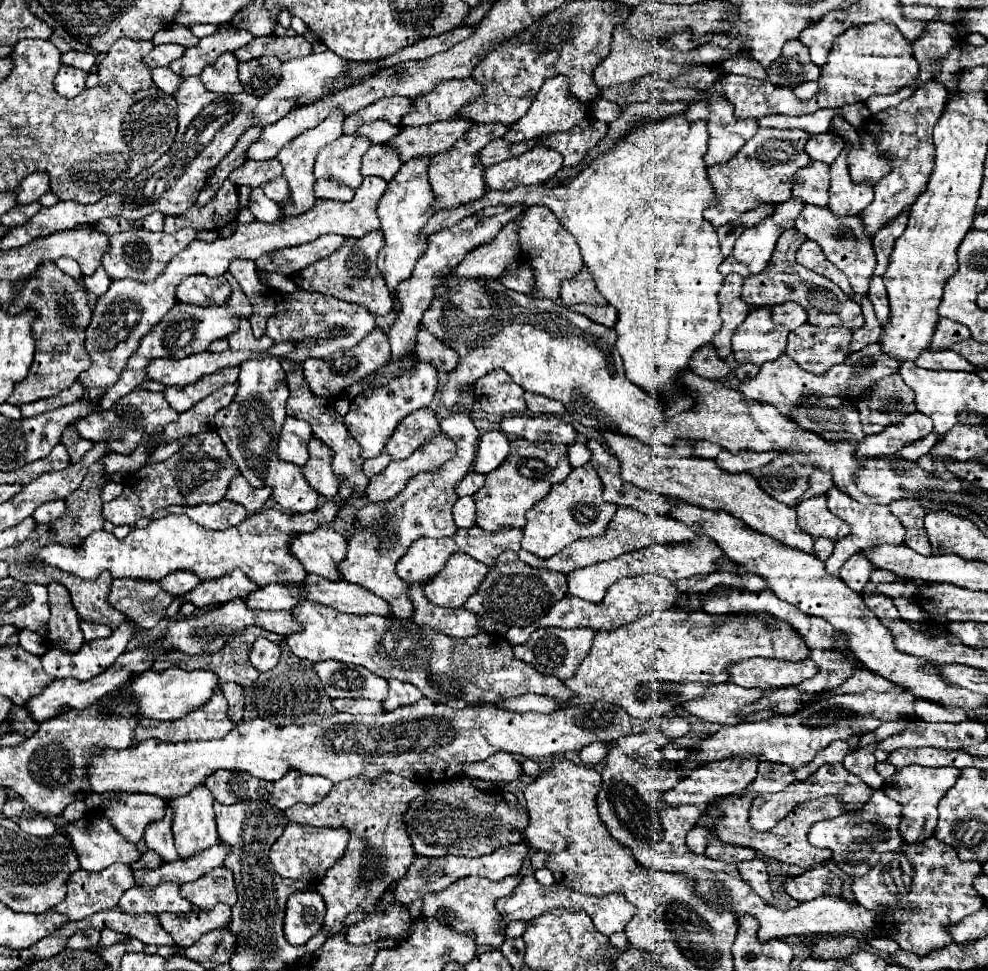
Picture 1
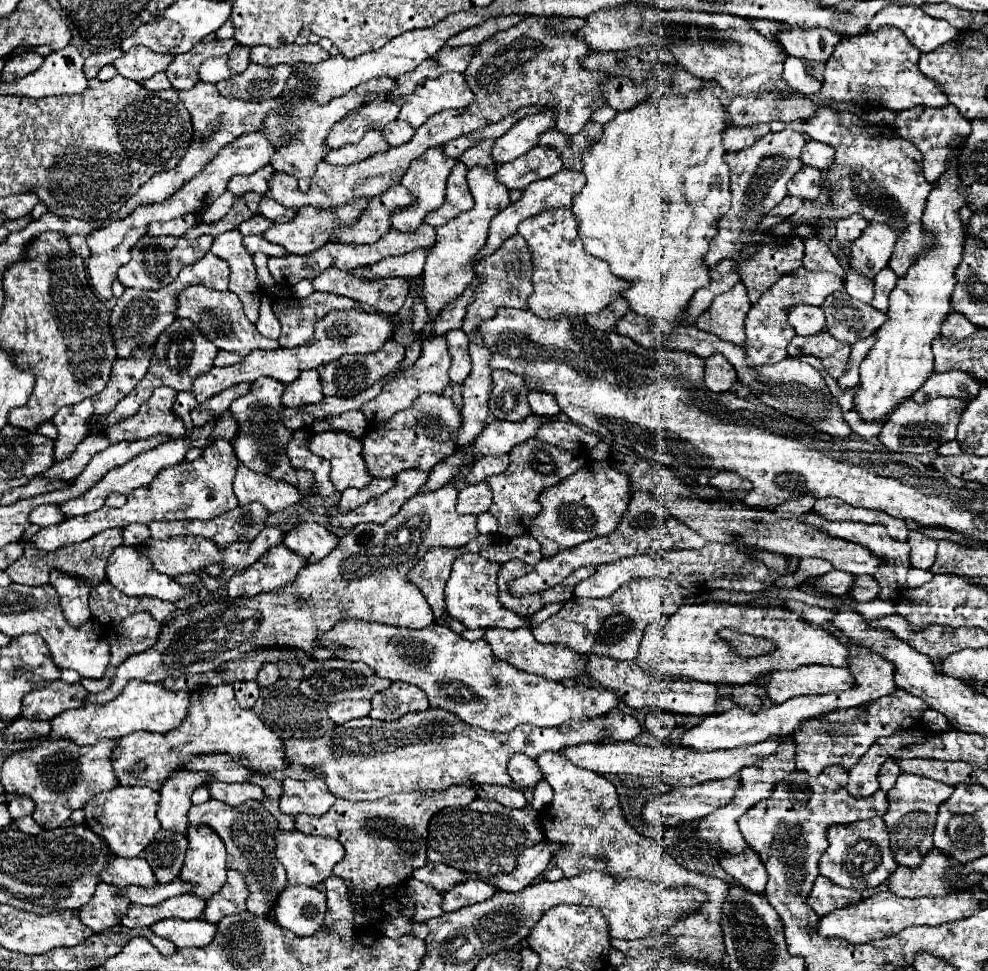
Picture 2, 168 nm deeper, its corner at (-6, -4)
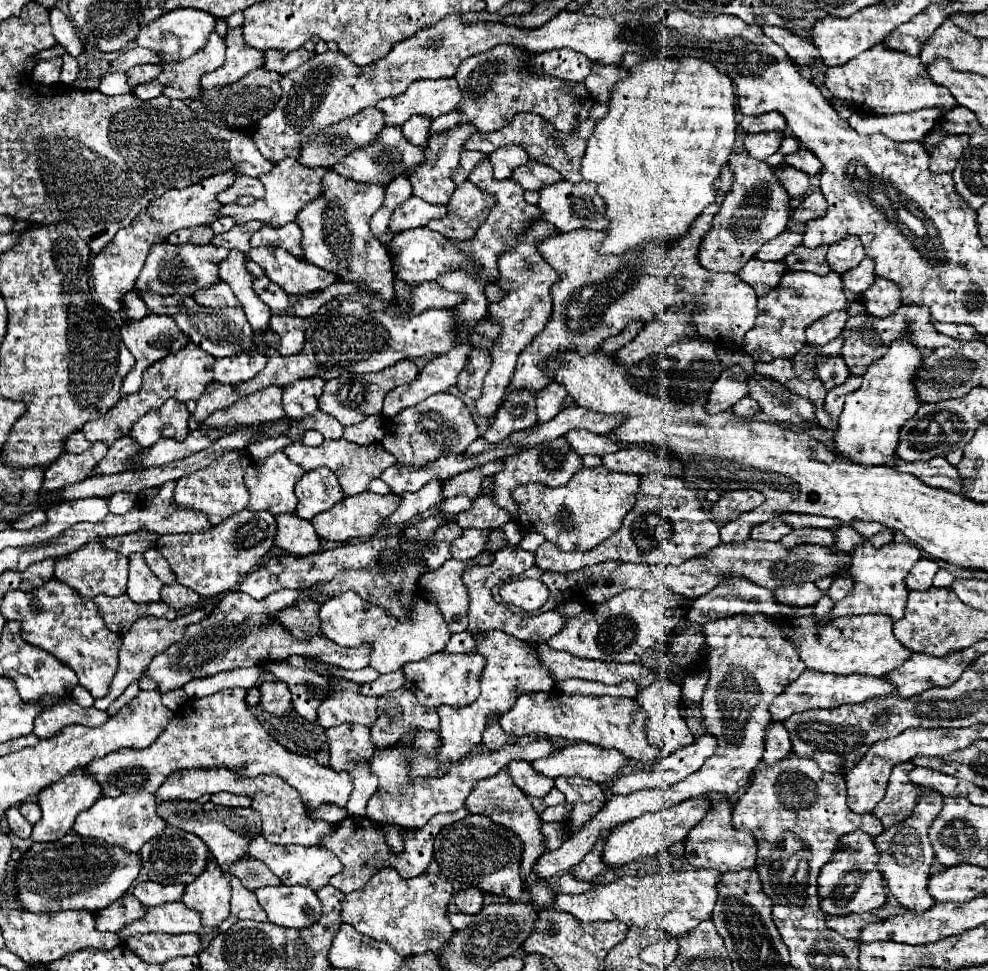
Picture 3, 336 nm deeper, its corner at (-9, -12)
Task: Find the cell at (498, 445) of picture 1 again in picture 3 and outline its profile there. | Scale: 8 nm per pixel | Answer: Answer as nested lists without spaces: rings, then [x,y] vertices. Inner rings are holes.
[[[472,468],[468,472],[460,472],[460,474],[444,480],[442,496],[444,498],[452,498],[452,496],[458,496],[458,494],[464,494],[464,496],[476,498],[480,494],[480,486],[482,486],[484,478],[486,476],[484,476],[484,472],[480,468]]]

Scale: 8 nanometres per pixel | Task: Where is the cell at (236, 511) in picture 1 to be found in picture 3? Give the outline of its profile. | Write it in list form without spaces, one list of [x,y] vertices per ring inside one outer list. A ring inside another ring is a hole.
[[[242,510],[226,522],[202,534],[166,534],[156,542],[158,552],[168,560],[176,582],[192,588],[206,600],[232,590],[254,566],[262,562],[274,544],[276,520],[270,512]]]

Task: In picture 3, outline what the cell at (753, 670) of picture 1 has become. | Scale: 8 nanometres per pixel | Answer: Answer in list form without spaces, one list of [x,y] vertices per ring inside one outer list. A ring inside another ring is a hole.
[[[804,670],[800,678],[790,682],[790,686],[786,686],[786,690],[778,698],[774,698],[774,702],[770,704],[770,714],[772,714],[772,720],[782,722],[794,712],[804,712],[812,708],[836,708],[842,704],[858,704],[874,696],[888,696],[892,694],[892,690],[894,688],[890,686],[890,682],[886,682],[884,678],[868,676],[868,674],[838,676],[838,674],[822,674],[814,670]]]

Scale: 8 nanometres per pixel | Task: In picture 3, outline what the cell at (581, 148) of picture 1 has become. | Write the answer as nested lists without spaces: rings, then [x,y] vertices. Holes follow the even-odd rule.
[[[518,114],[508,126],[504,126],[498,132],[490,132],[490,134],[476,132],[474,136],[468,138],[468,142],[464,144],[464,150],[478,150],[478,152],[490,154],[490,152],[494,152],[500,146],[518,144],[518,146],[526,148],[526,152],[528,152],[530,158],[534,158],[534,160],[538,160],[542,164],[548,164],[554,170],[558,170],[564,176],[564,180],[568,180],[568,182],[580,182],[582,180],[580,162],[584,158],[586,142],[588,142],[588,136],[592,134],[594,126],[596,126],[594,120],[586,118],[586,122],[582,122],[582,126],[578,126],[578,130],[574,130],[574,134],[562,134],[560,130],[554,130],[554,126],[550,126],[550,122],[546,122],[538,114]]]

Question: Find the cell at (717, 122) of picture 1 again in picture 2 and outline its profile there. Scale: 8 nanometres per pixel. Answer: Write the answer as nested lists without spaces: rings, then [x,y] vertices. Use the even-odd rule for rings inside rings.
[[[759,124],[759,126],[727,126],[725,132],[723,132],[723,146],[725,146],[727,152],[743,150],[743,148],[755,144],[767,132],[769,132],[769,124]]]

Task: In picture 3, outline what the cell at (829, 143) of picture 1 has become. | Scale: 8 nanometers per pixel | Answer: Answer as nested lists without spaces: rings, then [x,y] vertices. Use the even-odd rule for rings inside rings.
[[[800,148],[800,150],[798,150],[798,152],[794,152],[794,154],[784,156],[784,164],[786,164],[786,166],[792,166],[792,168],[802,170],[802,172],[806,172],[808,176],[820,174],[820,170],[822,170],[820,160],[818,160],[810,150],[804,150],[804,148]]]

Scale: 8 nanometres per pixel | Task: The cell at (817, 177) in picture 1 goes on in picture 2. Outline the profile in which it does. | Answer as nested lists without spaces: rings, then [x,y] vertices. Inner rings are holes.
[[[803,166],[803,170],[797,172],[793,180],[787,184],[787,190],[791,196],[799,196],[803,200],[815,202],[823,192],[823,172],[811,166]]]

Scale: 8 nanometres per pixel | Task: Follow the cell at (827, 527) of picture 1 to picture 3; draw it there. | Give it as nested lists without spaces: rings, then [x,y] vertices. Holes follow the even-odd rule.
[[[870,544],[860,546],[854,554],[852,554],[852,568],[850,568],[850,578],[854,580],[854,588],[852,592],[842,598],[840,602],[834,602],[834,608],[828,616],[816,616],[814,620],[818,624],[826,624],[832,622],[836,616],[848,616],[848,614],[862,614],[862,612],[870,612],[870,614],[886,614],[892,620],[902,618],[904,608],[906,608],[906,598],[908,598],[908,588],[904,584],[904,578],[908,574],[908,570],[918,562],[920,558],[920,550],[910,544],[886,544],[882,548],[874,548]]]

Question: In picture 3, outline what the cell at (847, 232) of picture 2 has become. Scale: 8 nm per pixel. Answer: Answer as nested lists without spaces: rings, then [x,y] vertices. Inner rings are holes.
[[[854,236],[844,238],[842,242],[836,242],[834,246],[830,246],[826,254],[826,262],[838,274],[844,274],[846,270],[852,270],[854,266],[858,266],[862,258],[864,258],[864,246],[860,238],[854,238]]]

